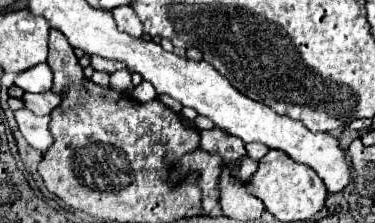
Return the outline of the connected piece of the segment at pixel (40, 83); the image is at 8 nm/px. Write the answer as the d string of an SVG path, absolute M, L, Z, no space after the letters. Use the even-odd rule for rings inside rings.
M46 62L16 74L16 86L20 86L24 92L46 92L50 90L50 84L52 84L52 70Z

